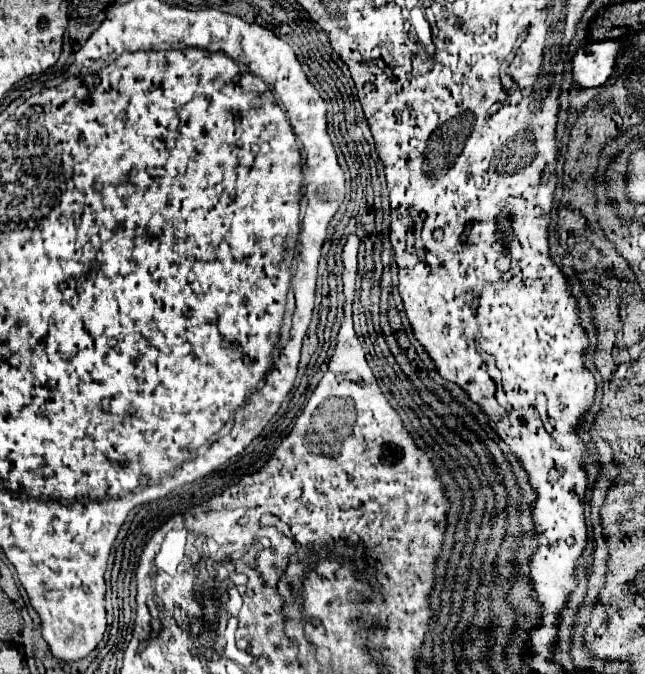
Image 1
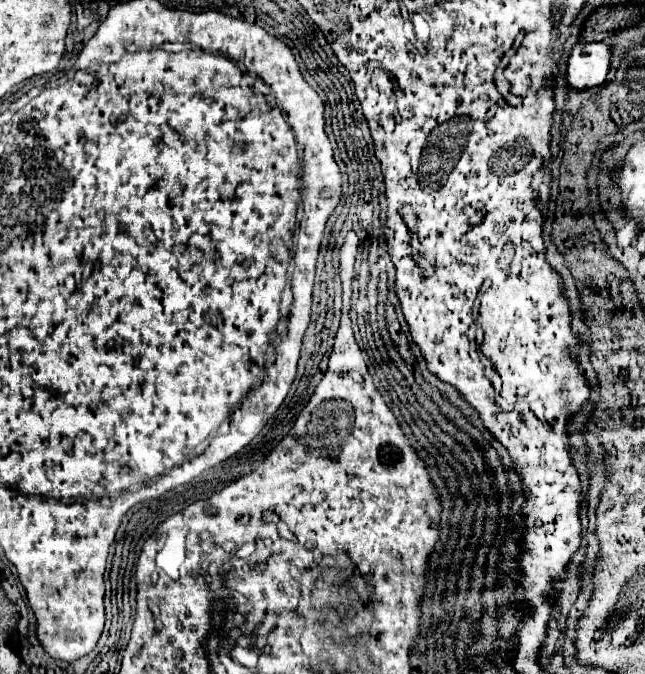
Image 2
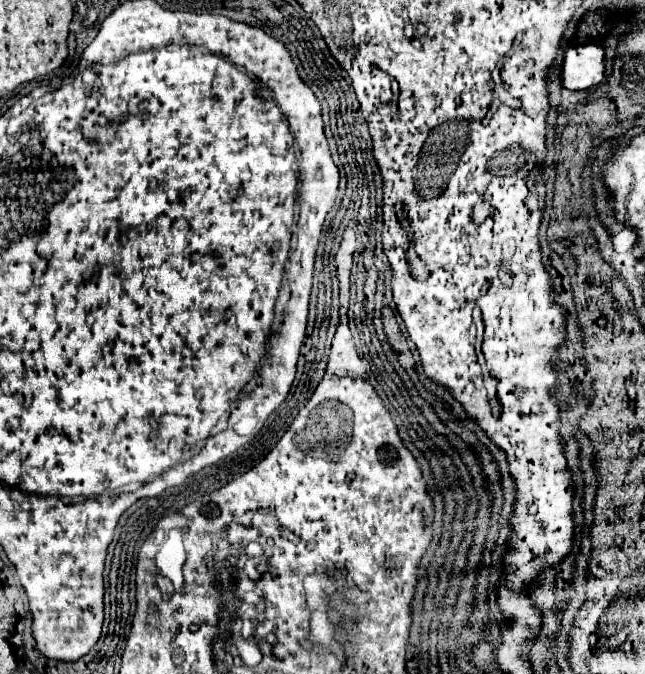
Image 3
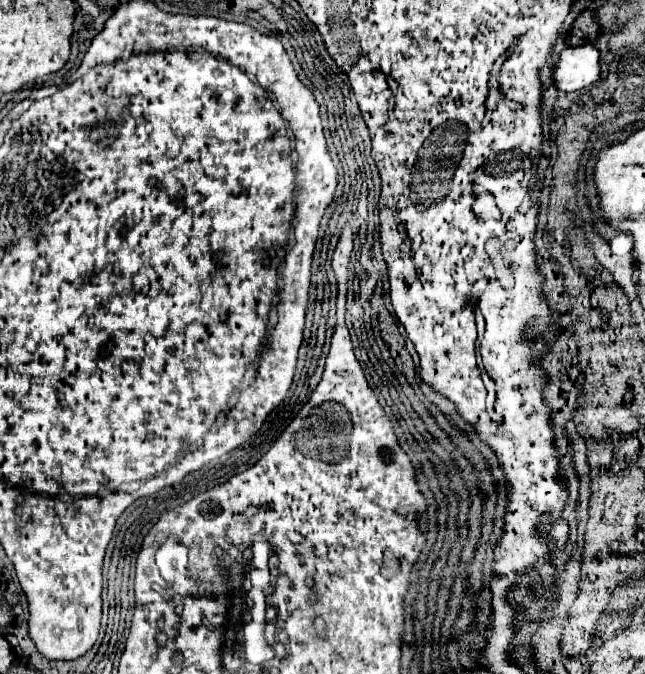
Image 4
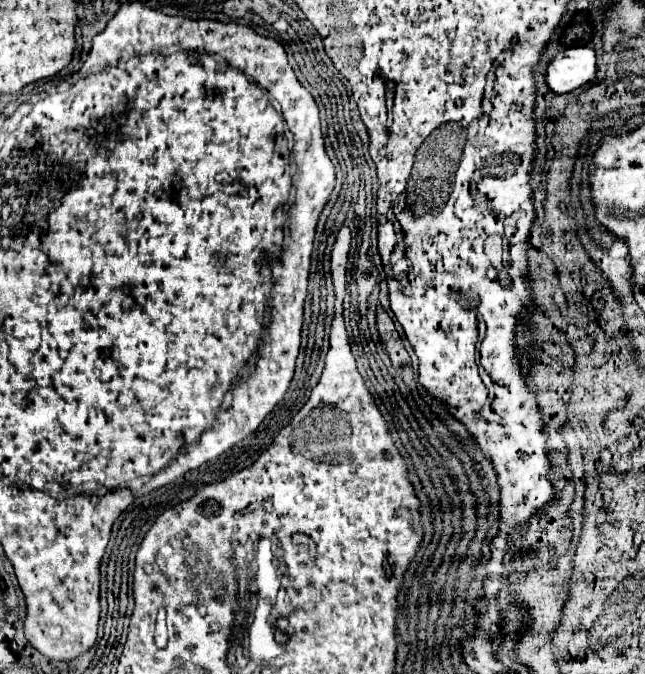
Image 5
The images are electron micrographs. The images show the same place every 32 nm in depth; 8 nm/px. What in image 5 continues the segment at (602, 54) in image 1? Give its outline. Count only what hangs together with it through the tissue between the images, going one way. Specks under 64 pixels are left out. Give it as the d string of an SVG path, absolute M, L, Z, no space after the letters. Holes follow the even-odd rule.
M566 48L552 60L546 82L552 92L566 94L588 86L588 80L596 80L596 70L596 52L592 48Z

